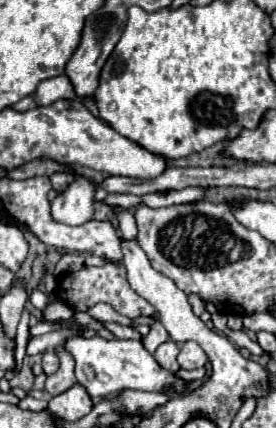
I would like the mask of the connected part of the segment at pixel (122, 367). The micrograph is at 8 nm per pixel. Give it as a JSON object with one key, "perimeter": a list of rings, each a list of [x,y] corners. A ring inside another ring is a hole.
{"perimeter":[[[69,336],[63,342],[63,348],[75,358],[75,374],[77,382],[87,388],[91,398],[105,398],[115,394],[123,388],[133,390],[149,390],[149,392],[163,392],[163,390],[177,390],[183,392],[185,382],[175,378],[171,372],[163,370],[157,360],[143,348],[141,340],[105,340],[101,336],[85,338],[85,336]]]}

